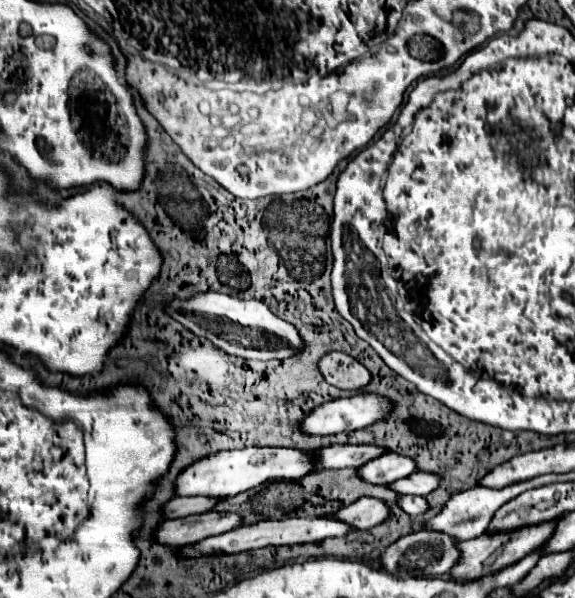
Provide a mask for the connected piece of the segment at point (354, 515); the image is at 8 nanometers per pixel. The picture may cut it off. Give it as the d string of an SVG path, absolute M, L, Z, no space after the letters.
M360 498L358 502L354 502L342 510L336 510L334 514L328 514L328 516L350 524L350 528L354 528L354 530L368 530L388 518L388 508L384 502L380 502L376 498Z

